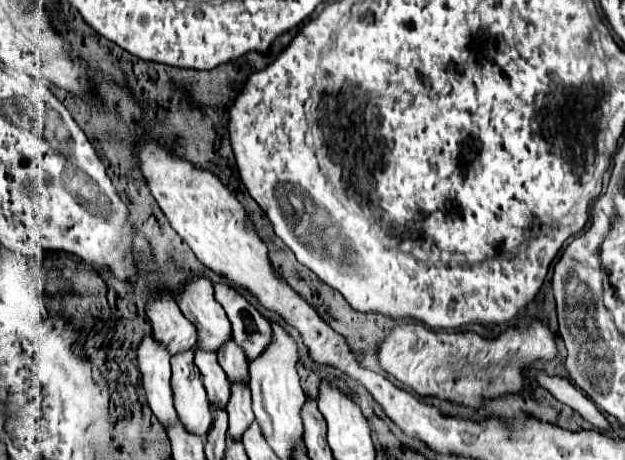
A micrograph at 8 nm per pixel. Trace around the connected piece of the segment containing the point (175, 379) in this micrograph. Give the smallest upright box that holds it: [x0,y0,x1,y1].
[170,351,212,437]

